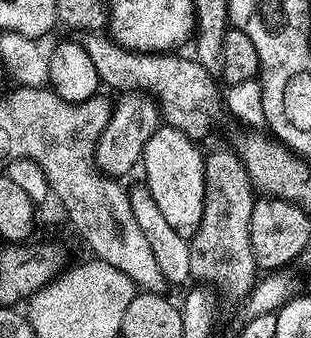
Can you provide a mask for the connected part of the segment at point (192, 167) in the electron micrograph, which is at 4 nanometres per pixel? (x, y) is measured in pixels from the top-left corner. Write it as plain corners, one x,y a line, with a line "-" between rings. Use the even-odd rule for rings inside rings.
160,126
152,138
148,138
148,146
144,146
144,154
140,161
141,171
146,171
144,187
150,191
160,214
168,221
168,226
176,230
176,234
190,241
200,226
200,217
204,214
204,159
203,149
198,149
190,141
191,137
178,128

